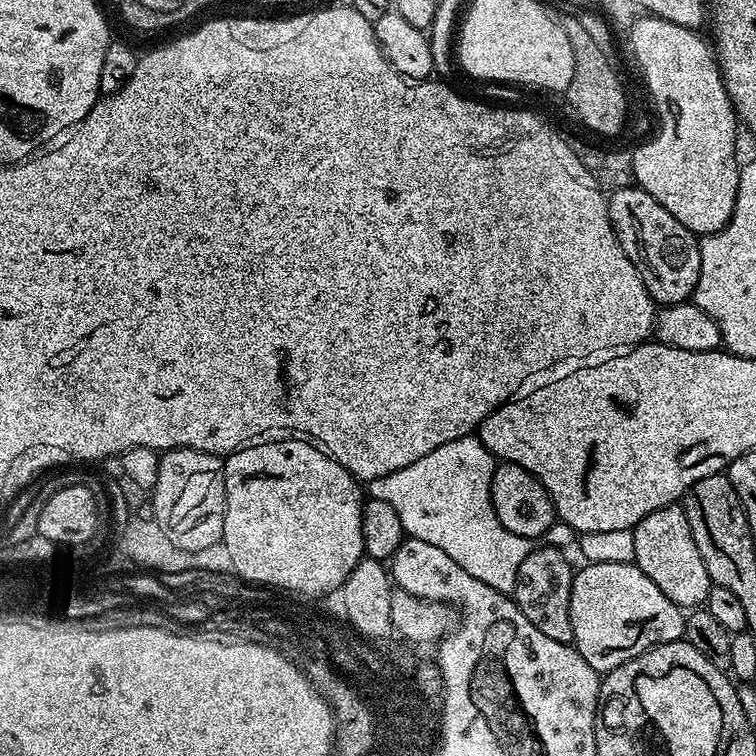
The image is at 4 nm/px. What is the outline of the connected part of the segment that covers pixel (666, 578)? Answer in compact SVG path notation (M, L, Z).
M679 503L646 514L646 518L631 529L631 534L636 555L634 563L658 590L662 590L662 594L666 594L666 598L670 598L670 602L692 610L707 601L708 591L714 585L710 574L706 574L706 562L702 562L702 554L698 554L694 534L690 534L690 522L686 522L686 514Z

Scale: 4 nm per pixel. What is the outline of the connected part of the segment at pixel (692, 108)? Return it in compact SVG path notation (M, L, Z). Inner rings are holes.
M651 14L637 19L631 25L631 28L632 52L636 55L637 62L640 63L640 72L644 75L644 84L648 87L649 94L656 99L656 112L660 115L660 125L656 128L656 137L653 140L646 141L645 144L638 145L632 152L635 183L646 194L650 194L650 198L657 200L666 210L670 210L670 214L674 214L674 218L678 218L678 222L682 222L682 226L686 226L691 232L707 234L722 230L726 226L726 222L730 222L730 214L734 212L734 202L738 194L738 178L740 177L740 164L738 163L738 159L736 160L736 128L738 129L738 117L735 108L732 106L732 99L728 97L724 80L720 76L720 66L716 63L713 49L710 47L709 41L707 44L700 37L701 33L699 31L683 28L674 22L661 20L660 17Z

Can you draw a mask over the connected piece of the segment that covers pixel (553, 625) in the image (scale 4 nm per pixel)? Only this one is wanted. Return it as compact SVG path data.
M533 547L526 558L522 558L522 566L518 566L518 578L514 599L516 605L546 634L546 638L554 638L554 642L572 644L574 626L570 626L570 590L574 564L571 564L556 548Z

